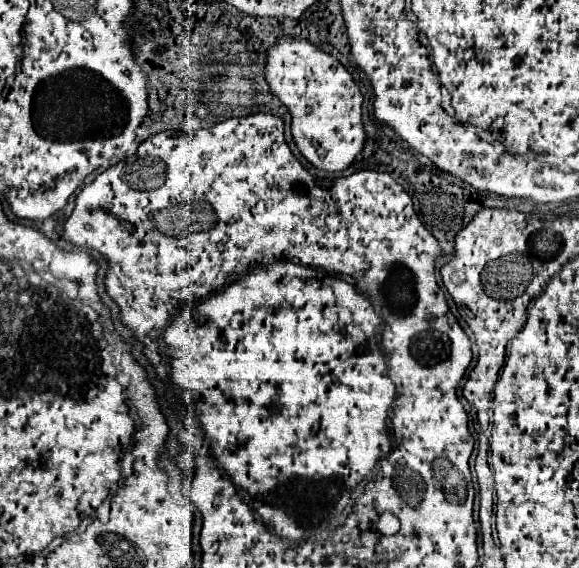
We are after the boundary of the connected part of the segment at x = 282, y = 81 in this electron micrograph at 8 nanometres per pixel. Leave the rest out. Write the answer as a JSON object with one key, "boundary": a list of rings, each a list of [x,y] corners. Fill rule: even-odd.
{"boundary":[[[279,38],[265,50],[265,80],[291,114],[291,136],[301,156],[315,168],[341,172],[353,164],[367,142],[361,120],[363,96],[347,68],[305,38]]]}

